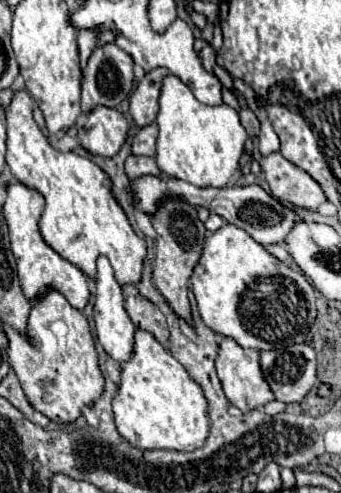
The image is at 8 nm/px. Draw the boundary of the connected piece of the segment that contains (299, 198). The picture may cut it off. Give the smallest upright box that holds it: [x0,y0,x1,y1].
[259,152,325,210]

